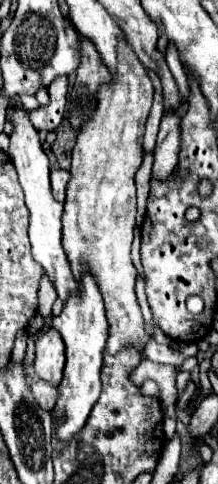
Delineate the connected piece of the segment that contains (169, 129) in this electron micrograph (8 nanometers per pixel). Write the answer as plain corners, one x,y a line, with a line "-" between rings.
169,113
161,121
161,129
157,133
157,147
155,147
155,163
153,163
153,177
167,177
177,165
177,151
179,151
179,121
177,113

